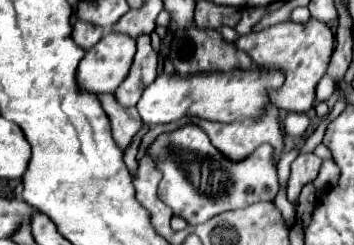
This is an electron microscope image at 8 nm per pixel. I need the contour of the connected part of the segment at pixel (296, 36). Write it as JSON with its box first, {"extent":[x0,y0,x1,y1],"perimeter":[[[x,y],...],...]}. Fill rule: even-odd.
{"extent":[236,19,334,113],"perimeter":[[[310,19],[306,25],[298,25],[292,21],[272,25],[260,33],[248,33],[236,41],[240,51],[246,51],[254,65],[260,69],[278,69],[284,73],[284,83],[278,89],[270,89],[270,101],[274,107],[284,109],[288,113],[306,113],[314,103],[316,83],[326,73],[326,65],[330,61],[334,49],[334,35],[326,23]]]}

